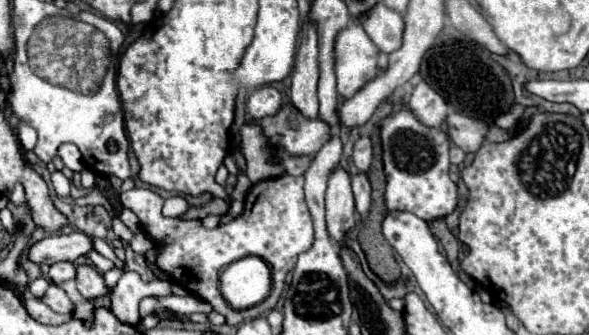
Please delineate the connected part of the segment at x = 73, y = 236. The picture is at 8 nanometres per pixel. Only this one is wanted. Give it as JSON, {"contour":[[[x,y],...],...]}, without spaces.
{"contour":[[[72,231],[68,235],[54,233],[54,235],[34,243],[28,249],[28,259],[38,265],[42,265],[42,263],[52,265],[58,261],[76,261],[76,259],[88,255],[92,249],[94,249],[92,237],[88,237],[84,233],[78,233],[78,231]]]}

